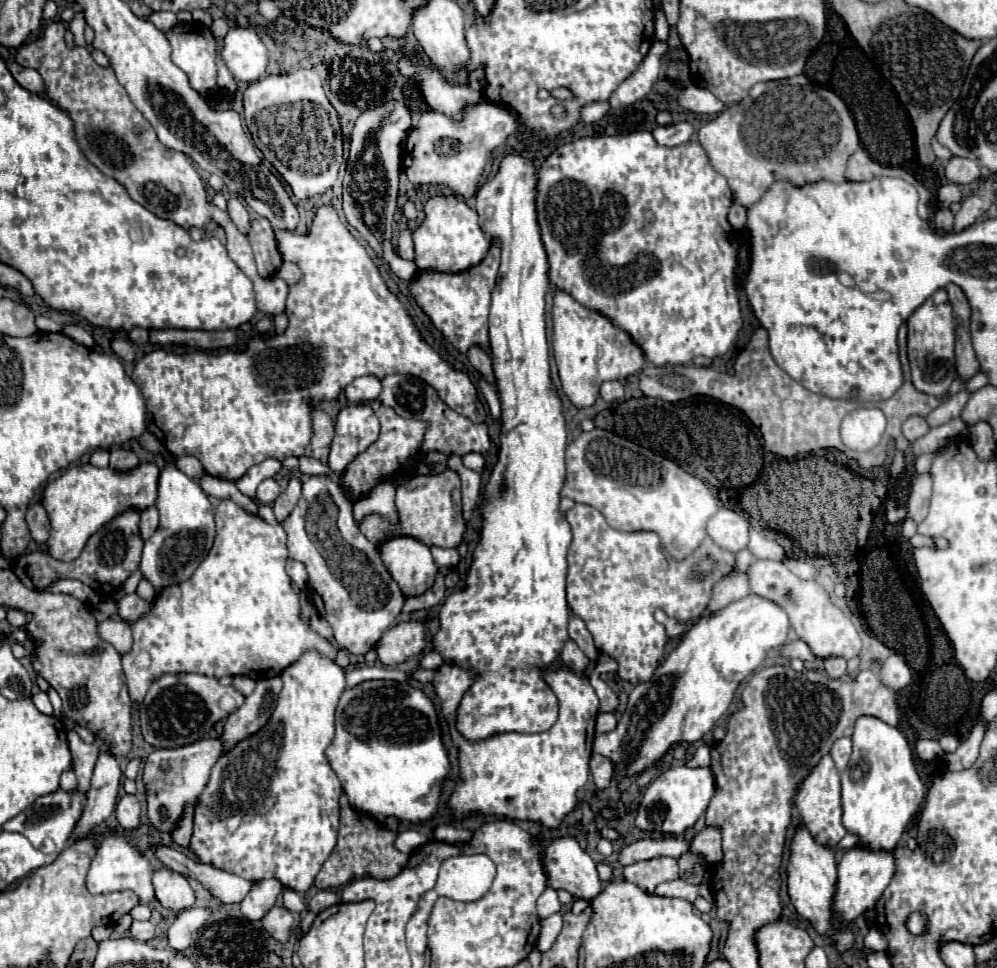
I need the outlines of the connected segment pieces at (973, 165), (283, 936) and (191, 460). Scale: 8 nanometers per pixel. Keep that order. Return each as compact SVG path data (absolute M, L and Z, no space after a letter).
M951 157L945 165L945 177L951 181L951 183L971 183L975 179L981 177L981 171L979 171L979 165L977 161L971 161L971 159L963 159L963 157Z
M273 907L263 919L263 929L273 937L277 939L279 943L287 943L291 933L293 933L293 915L289 909L285 907Z
M175 457L173 463L175 463L177 469L181 469L183 473L187 473L187 477L191 477L191 479L199 479L199 477L205 475L201 463L195 457L179 457L179 459Z

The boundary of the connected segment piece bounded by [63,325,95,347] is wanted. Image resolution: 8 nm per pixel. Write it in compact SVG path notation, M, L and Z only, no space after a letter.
M69 325L69 327L63 329L63 333L67 333L67 337L71 337L73 341L77 341L77 343L81 343L81 345L87 345L87 347L93 347L93 345L95 345L95 341L91 339L91 333L87 333L87 331L81 329L81 327Z

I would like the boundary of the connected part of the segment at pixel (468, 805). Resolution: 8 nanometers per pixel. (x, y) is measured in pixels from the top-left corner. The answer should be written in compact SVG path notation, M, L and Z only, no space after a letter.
M443 665L437 669L433 677L433 685L441 699L441 709L447 717L451 737L455 745L459 747L459 769L461 771L459 771L459 783L455 785L453 795L451 795L451 807L455 809L457 819L463 819L471 811L479 811L479 813L503 815L509 819L537 821L545 827L557 827L561 819L565 819L567 813L573 811L577 803L577 791L581 791L589 779L589 757L591 757L591 743L595 737L595 717L599 713L599 699L589 679L585 675L577 675L575 671L545 669L543 679L559 699L559 719L551 729L543 733L495 733L487 739L469 741L457 731L455 723L457 723L459 701L465 697L467 689L477 681L477 673L469 669L461 669L457 665Z

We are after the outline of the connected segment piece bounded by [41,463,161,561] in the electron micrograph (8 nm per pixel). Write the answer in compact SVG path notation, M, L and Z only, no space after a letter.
M89 463L71 465L43 489L41 501L51 517L51 537L45 543L47 553L59 561L73 561L83 551L87 539L117 513L129 507L143 511L155 505L155 483L159 483L159 473L161 469L155 463L143 463L129 473L117 473L109 467L97 469Z

